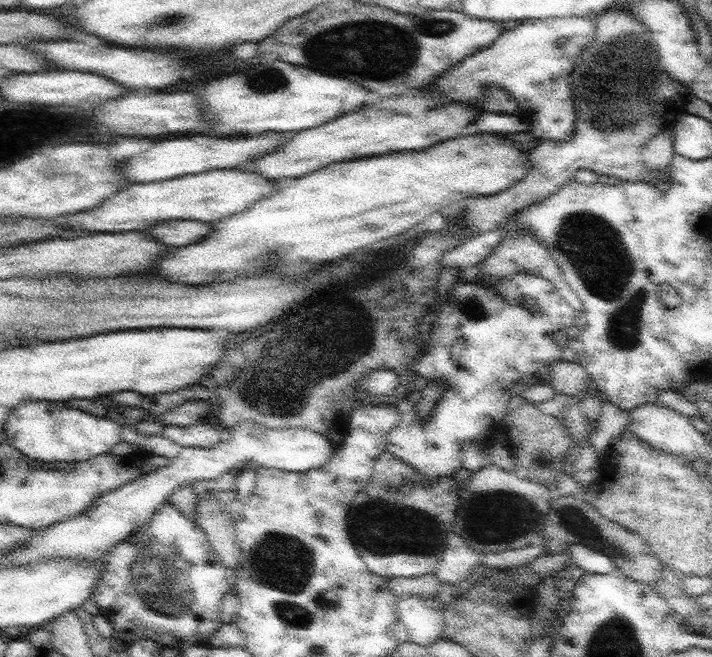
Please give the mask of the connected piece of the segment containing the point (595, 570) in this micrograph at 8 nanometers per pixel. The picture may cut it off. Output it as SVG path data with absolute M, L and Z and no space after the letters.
M572 544L568 548L570 563L590 572L590 574L610 574L620 572L612 556L586 544Z

